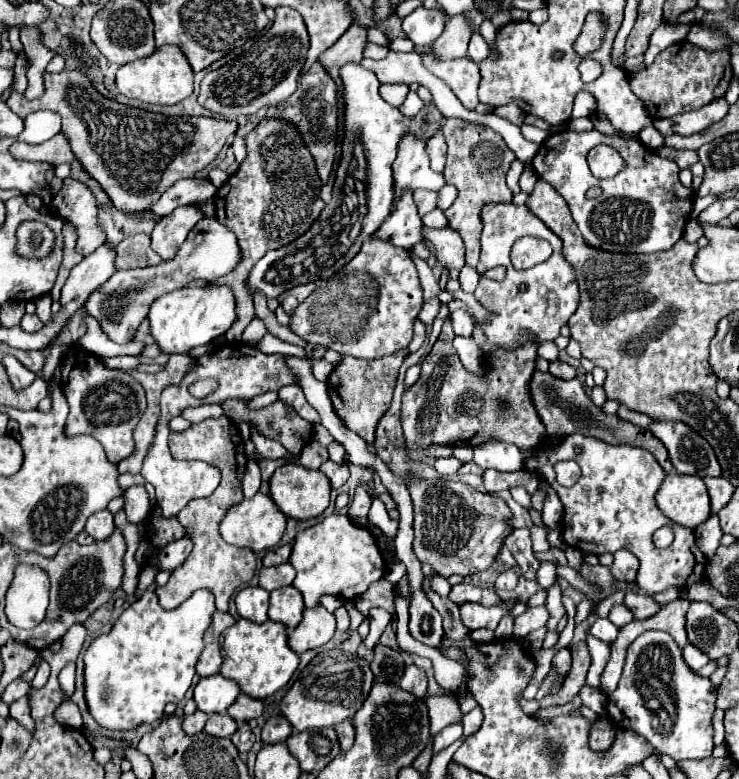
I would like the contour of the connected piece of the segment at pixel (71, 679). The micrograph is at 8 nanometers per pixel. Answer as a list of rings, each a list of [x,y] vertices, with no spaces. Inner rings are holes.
[[[69,663],[61,669],[59,683],[61,683],[61,689],[67,691],[67,695],[73,695],[73,689],[75,689],[75,663]]]

